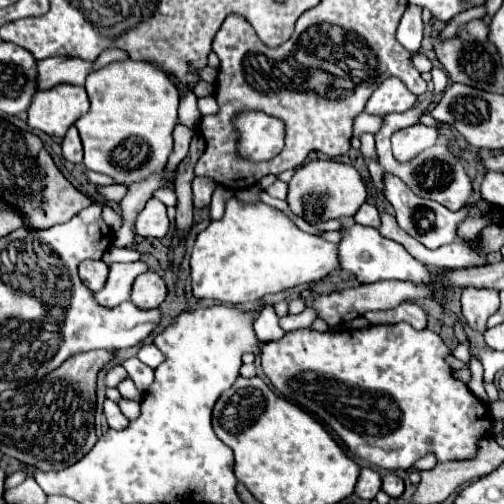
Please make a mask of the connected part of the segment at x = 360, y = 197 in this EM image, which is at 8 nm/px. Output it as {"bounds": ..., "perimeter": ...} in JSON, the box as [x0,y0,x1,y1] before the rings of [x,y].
{"bounds":[288,160,366,224],"perimeter":[[[312,160],[294,170],[288,182],[288,208],[294,216],[304,218],[310,224],[340,220],[344,216],[354,216],[356,210],[366,202],[366,188],[358,170],[350,164],[340,164],[332,160]]]}

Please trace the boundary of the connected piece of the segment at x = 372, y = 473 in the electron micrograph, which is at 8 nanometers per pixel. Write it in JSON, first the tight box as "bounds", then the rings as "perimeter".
{"bounds":[356,468,380,500],"perimeter":[[[362,468],[360,470],[360,478],[358,478],[358,484],[356,484],[356,494],[364,500],[372,500],[378,492],[380,492],[380,474],[372,468]]]}

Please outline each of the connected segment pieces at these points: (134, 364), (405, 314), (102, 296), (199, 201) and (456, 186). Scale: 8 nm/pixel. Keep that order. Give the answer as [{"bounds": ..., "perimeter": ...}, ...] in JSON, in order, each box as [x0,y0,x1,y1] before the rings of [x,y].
[{"bounds":[122,358,154,392],"perimeter":[[[130,358],[130,360],[122,362],[122,366],[128,370],[128,374],[134,380],[134,384],[136,384],[138,390],[146,392],[148,386],[154,382],[154,370],[148,368],[146,364],[142,364],[138,358]]]},{"bounds":[364,302,426,330],"perimeter":[[[402,302],[394,310],[384,310],[384,312],[366,312],[364,318],[370,324],[398,324],[398,322],[408,322],[416,330],[426,328],[426,312],[414,304],[414,302]]]},{"bounds":[94,260,148,308],"perimeter":[[[140,260],[138,262],[128,262],[128,264],[114,262],[110,266],[110,274],[108,274],[108,280],[106,280],[104,288],[94,294],[94,300],[100,306],[106,306],[106,308],[114,308],[114,306],[126,302],[130,298],[132,282],[136,280],[136,276],[140,276],[146,270],[148,270],[148,266]]]},{"bounds":[192,178,216,208],"perimeter":[[[194,178],[194,182],[192,182],[194,206],[196,206],[196,208],[208,206],[214,188],[216,188],[216,182],[210,182],[210,178]]]},{"bounds":[366,104,472,212],"perimeter":[[[418,104],[414,106],[412,110],[408,112],[402,112],[402,114],[386,114],[382,118],[382,128],[376,132],[376,158],[374,160],[366,160],[366,166],[370,170],[370,176],[372,176],[372,182],[374,186],[378,188],[378,192],[384,194],[384,186],[382,186],[382,178],[384,174],[394,174],[398,176],[402,182],[406,182],[406,186],[410,186],[410,190],[414,190],[414,194],[418,194],[420,198],[430,198],[442,206],[446,206],[448,210],[456,212],[460,208],[466,206],[468,198],[472,196],[472,184],[470,184],[470,178],[460,162],[460,158],[450,150],[448,144],[434,144],[432,148],[426,148],[422,154],[414,156],[414,160],[410,162],[398,162],[394,156],[392,156],[392,148],[390,148],[390,136],[406,126],[412,126],[418,122],[418,118],[422,116],[422,108],[426,108],[428,104]]]}]

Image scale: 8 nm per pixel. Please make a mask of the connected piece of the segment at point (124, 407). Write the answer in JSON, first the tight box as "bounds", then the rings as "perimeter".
{"bounds":[118,398,140,420],"perimeter":[[[122,398],[118,406],[120,406],[122,414],[124,414],[128,420],[134,420],[134,418],[138,418],[138,414],[140,414],[140,404],[138,404],[138,402],[132,402],[132,400],[126,400],[126,398]]]}

